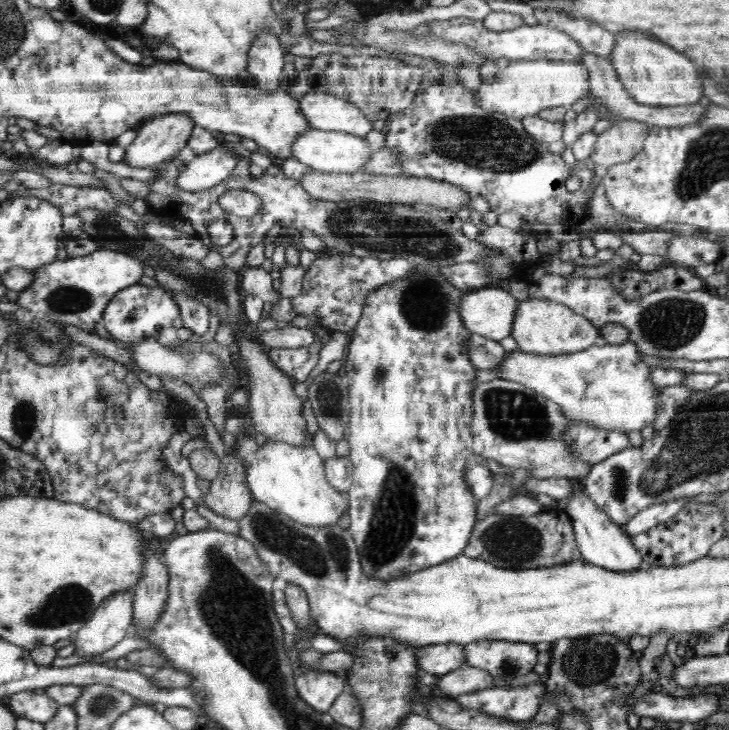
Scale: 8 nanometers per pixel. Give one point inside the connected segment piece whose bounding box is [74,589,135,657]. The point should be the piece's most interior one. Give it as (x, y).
(106, 628)

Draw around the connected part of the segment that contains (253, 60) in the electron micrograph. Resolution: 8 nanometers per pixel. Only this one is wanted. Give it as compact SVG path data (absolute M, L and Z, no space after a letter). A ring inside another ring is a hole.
M260 31L248 51L246 70L255 78L255 85L264 91L273 91L280 86L285 52L272 31Z

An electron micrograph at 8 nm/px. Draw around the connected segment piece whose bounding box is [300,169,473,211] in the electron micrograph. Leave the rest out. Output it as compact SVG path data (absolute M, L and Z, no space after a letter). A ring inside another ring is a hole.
M312 169L311 172L304 174L300 178L300 182L303 182L304 190L310 196L329 201L369 200L377 203L409 205L412 203L424 203L436 208L457 211L458 208L465 206L466 202L470 203L470 197L473 196L471 192L452 184L416 176L406 178L404 176L383 176L382 174L364 172L350 175L345 173L324 173Z

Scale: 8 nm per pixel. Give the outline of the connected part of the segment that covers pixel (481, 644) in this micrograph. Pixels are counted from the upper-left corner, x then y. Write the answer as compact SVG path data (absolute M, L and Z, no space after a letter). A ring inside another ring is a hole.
M478 641L465 646L465 660L467 665L480 668L494 678L511 676L526 676L528 672L534 672L534 666L538 664L538 650L534 643L512 643L510 641Z

